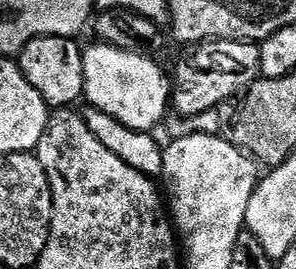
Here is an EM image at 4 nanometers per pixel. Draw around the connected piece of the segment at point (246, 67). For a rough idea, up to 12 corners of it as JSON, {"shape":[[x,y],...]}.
{"shape":[[199,42],[172,70],[181,117],[260,77],[260,45]]}

